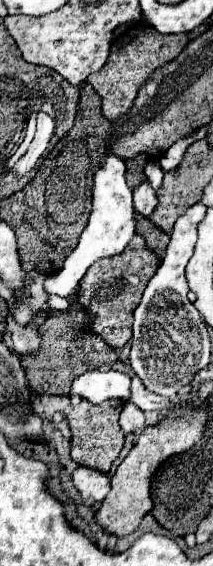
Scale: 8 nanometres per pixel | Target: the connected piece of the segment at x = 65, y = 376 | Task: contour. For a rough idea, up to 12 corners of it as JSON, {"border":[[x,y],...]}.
{"border":[[75,296],[39,326],[43,344],[23,356],[37,394],[69,394],[89,368],[119,360],[95,350],[91,312]]}

